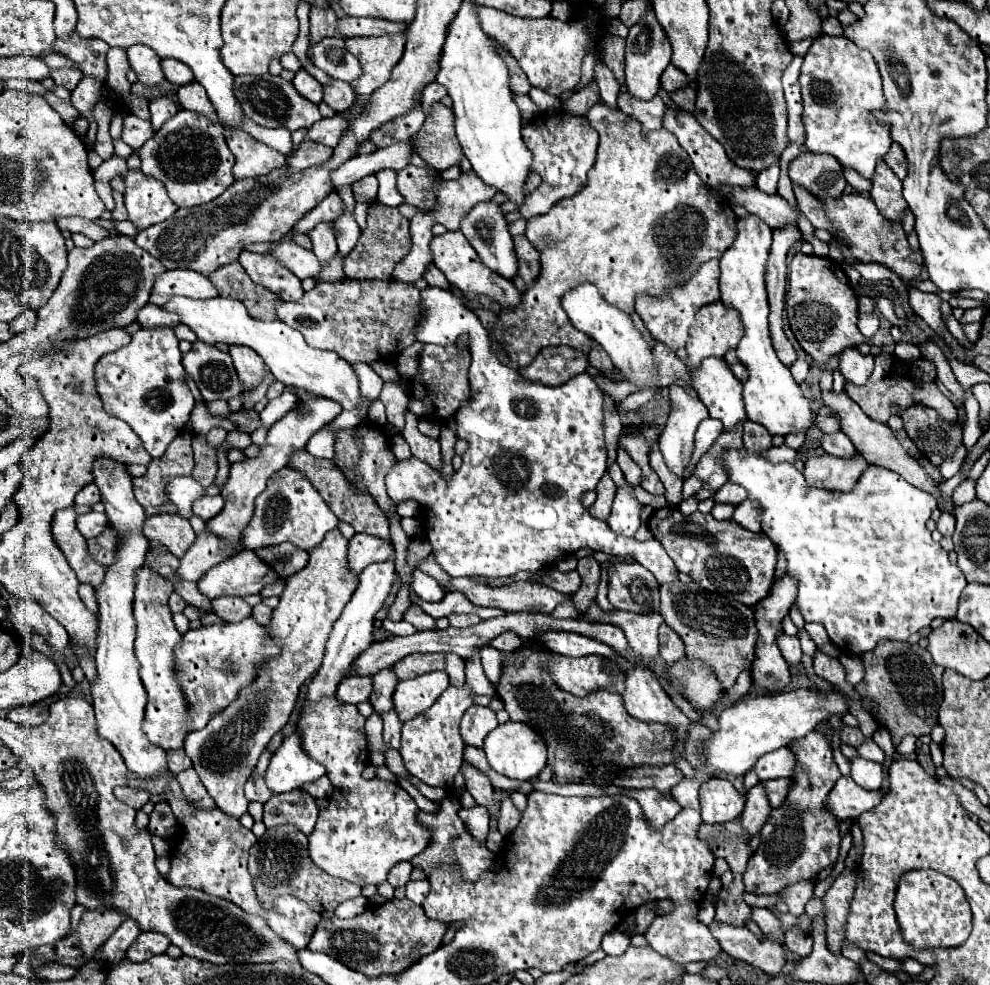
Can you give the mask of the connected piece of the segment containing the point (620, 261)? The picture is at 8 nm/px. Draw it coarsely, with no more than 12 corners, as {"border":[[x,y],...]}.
{"border":[[586,112],[598,158],[526,224],[540,274],[488,334],[514,370],[592,342],[590,282],[626,314],[736,238],[672,132]]}

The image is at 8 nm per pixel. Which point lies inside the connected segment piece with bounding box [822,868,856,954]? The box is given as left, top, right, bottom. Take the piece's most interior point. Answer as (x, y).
(837, 900)

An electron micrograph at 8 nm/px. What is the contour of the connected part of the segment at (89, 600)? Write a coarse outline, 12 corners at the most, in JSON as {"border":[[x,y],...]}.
{"border":[[82,584],[80,600],[94,616],[98,616],[98,602],[94,588]]}

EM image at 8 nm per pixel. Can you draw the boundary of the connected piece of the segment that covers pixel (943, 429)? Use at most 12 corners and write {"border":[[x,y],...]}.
{"border":[[934,408],[900,414],[918,450],[940,466],[962,444],[962,426]]}

